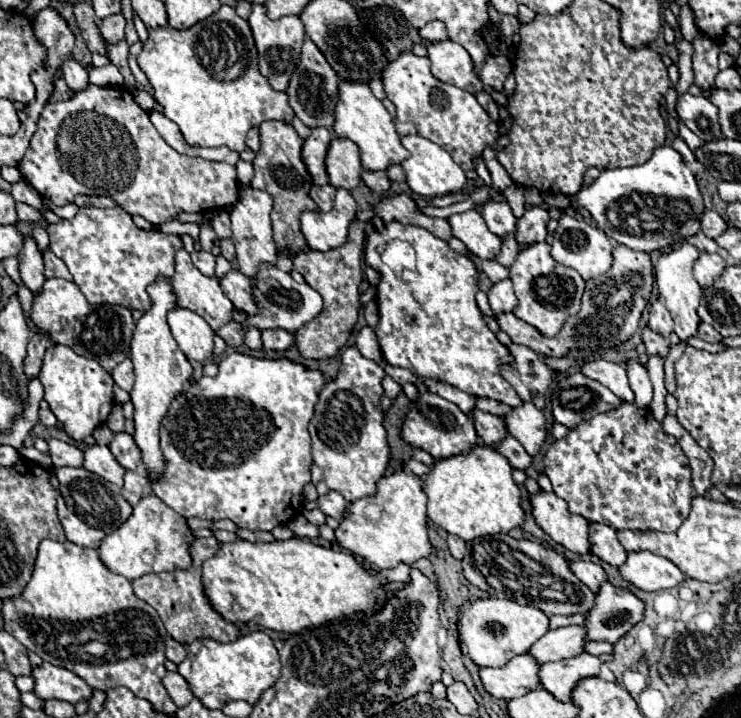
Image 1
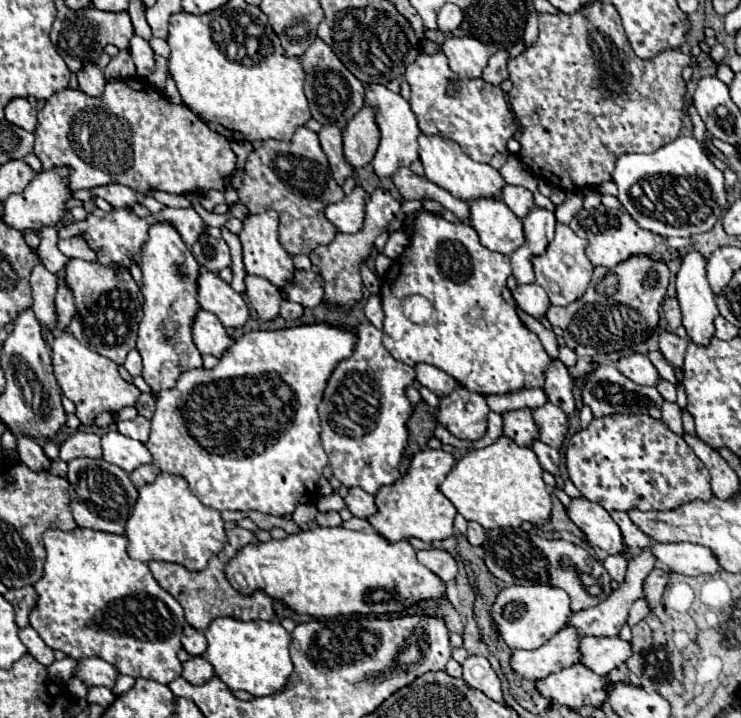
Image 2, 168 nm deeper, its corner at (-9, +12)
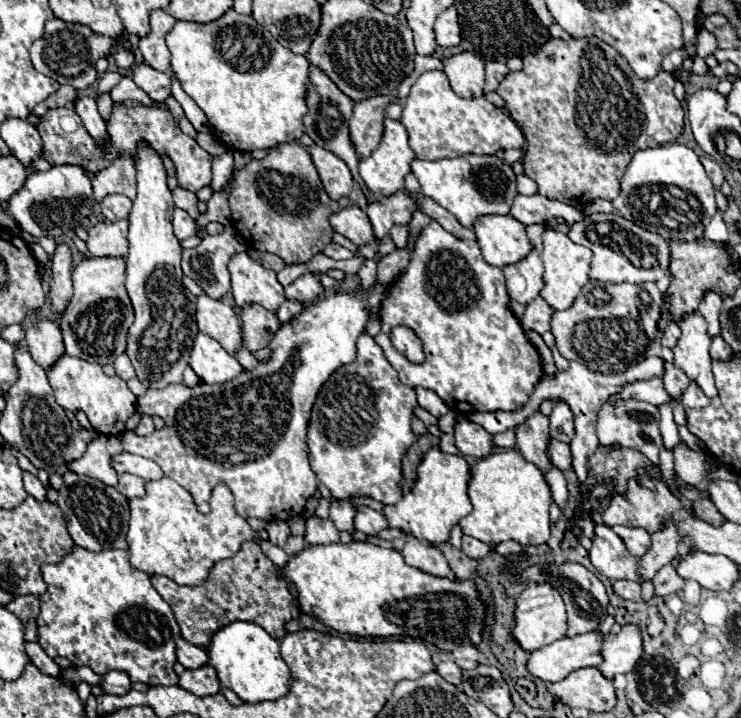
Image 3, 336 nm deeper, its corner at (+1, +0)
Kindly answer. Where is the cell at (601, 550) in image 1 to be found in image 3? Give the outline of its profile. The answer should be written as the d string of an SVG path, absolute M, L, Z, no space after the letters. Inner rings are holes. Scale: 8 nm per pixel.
M612 526L612 530L624 540L626 548L634 556L644 556L644 552L650 548L650 534L644 532L644 528L628 528L628 526Z

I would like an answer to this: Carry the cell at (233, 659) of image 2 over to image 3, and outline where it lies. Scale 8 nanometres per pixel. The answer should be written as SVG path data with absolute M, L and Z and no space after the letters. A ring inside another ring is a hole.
M232 622L212 636L208 664L216 668L224 688L230 688L244 702L278 700L290 690L290 668L280 656L280 642L254 622Z

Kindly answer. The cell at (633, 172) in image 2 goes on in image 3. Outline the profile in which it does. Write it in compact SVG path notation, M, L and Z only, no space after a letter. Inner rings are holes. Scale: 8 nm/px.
M662 144L634 154L622 178L622 192L612 200L614 208L644 230L656 232L666 240L694 240L716 214L714 186L698 158L684 144Z

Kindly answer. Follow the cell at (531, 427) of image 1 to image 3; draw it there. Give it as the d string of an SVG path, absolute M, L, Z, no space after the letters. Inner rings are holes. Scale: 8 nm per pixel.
M550 440L550 460L556 468L560 468L562 472L564 470L570 470L572 468L572 454L570 454L570 446L564 444L564 442L558 442L558 440Z

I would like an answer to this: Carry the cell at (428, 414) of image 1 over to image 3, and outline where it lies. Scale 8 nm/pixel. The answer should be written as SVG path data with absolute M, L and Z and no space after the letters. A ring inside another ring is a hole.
M462 420L456 424L454 430L456 436L456 446L460 454L464 456L474 456L474 458L484 458L494 450L492 434L488 434L480 424L474 424L470 420Z

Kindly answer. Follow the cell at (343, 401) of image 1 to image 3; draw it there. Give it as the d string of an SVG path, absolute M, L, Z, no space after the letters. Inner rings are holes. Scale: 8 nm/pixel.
M364 332L358 338L356 360L338 368L322 384L308 424L310 466L336 500L360 492L384 504L396 504L402 498L402 460L416 442L410 430L416 406L414 390L400 382L382 348Z

